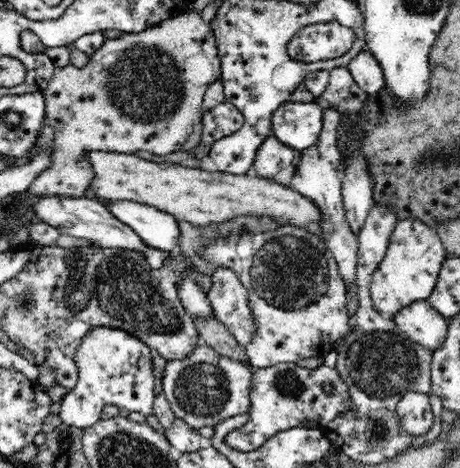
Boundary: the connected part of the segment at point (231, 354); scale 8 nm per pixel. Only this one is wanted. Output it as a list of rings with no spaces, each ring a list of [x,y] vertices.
[[[216,317],[204,320],[203,318],[194,318],[198,329],[198,336],[203,344],[210,345],[218,354],[223,357],[232,358],[247,364],[251,372],[256,372],[256,368],[250,364],[247,350],[234,339],[226,325],[222,324]]]

